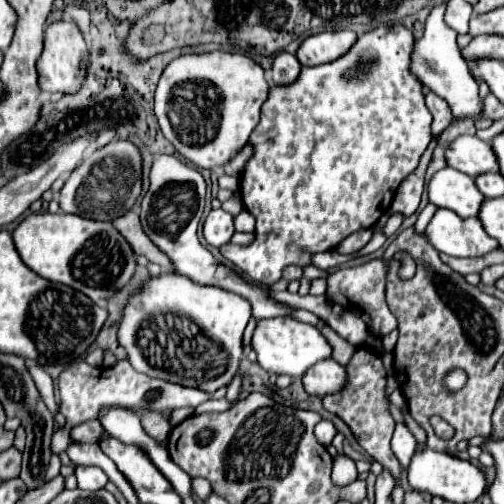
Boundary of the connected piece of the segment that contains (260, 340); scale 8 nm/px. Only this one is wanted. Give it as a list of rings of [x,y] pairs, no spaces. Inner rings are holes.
[[[269,318],[259,320],[253,338],[251,348],[257,352],[257,362],[263,370],[275,372],[275,374],[287,374],[301,378],[309,366],[323,358],[331,358],[331,346],[321,336],[321,332],[305,322],[299,322],[295,318]]]

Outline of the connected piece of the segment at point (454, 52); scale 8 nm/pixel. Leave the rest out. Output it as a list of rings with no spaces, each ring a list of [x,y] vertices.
[[[437,4],[431,8],[427,20],[425,20],[425,34],[421,40],[415,42],[413,52],[413,74],[421,80],[423,86],[427,86],[431,92],[447,100],[449,108],[453,110],[455,118],[481,118],[483,116],[483,100],[479,96],[479,84],[471,78],[469,68],[461,56],[461,50],[457,46],[457,32],[449,28],[443,20],[445,4]]]

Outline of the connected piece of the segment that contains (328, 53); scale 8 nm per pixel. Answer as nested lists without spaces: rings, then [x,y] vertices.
[[[353,30],[319,32],[305,38],[295,56],[303,66],[333,62],[337,60],[337,56],[343,56],[353,46],[355,40],[357,40],[357,34]]]

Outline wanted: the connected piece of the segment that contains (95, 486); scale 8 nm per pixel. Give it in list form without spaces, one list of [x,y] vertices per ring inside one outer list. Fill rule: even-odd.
[[[77,466],[75,478],[81,490],[91,490],[91,492],[105,488],[107,484],[107,474],[97,466]]]

